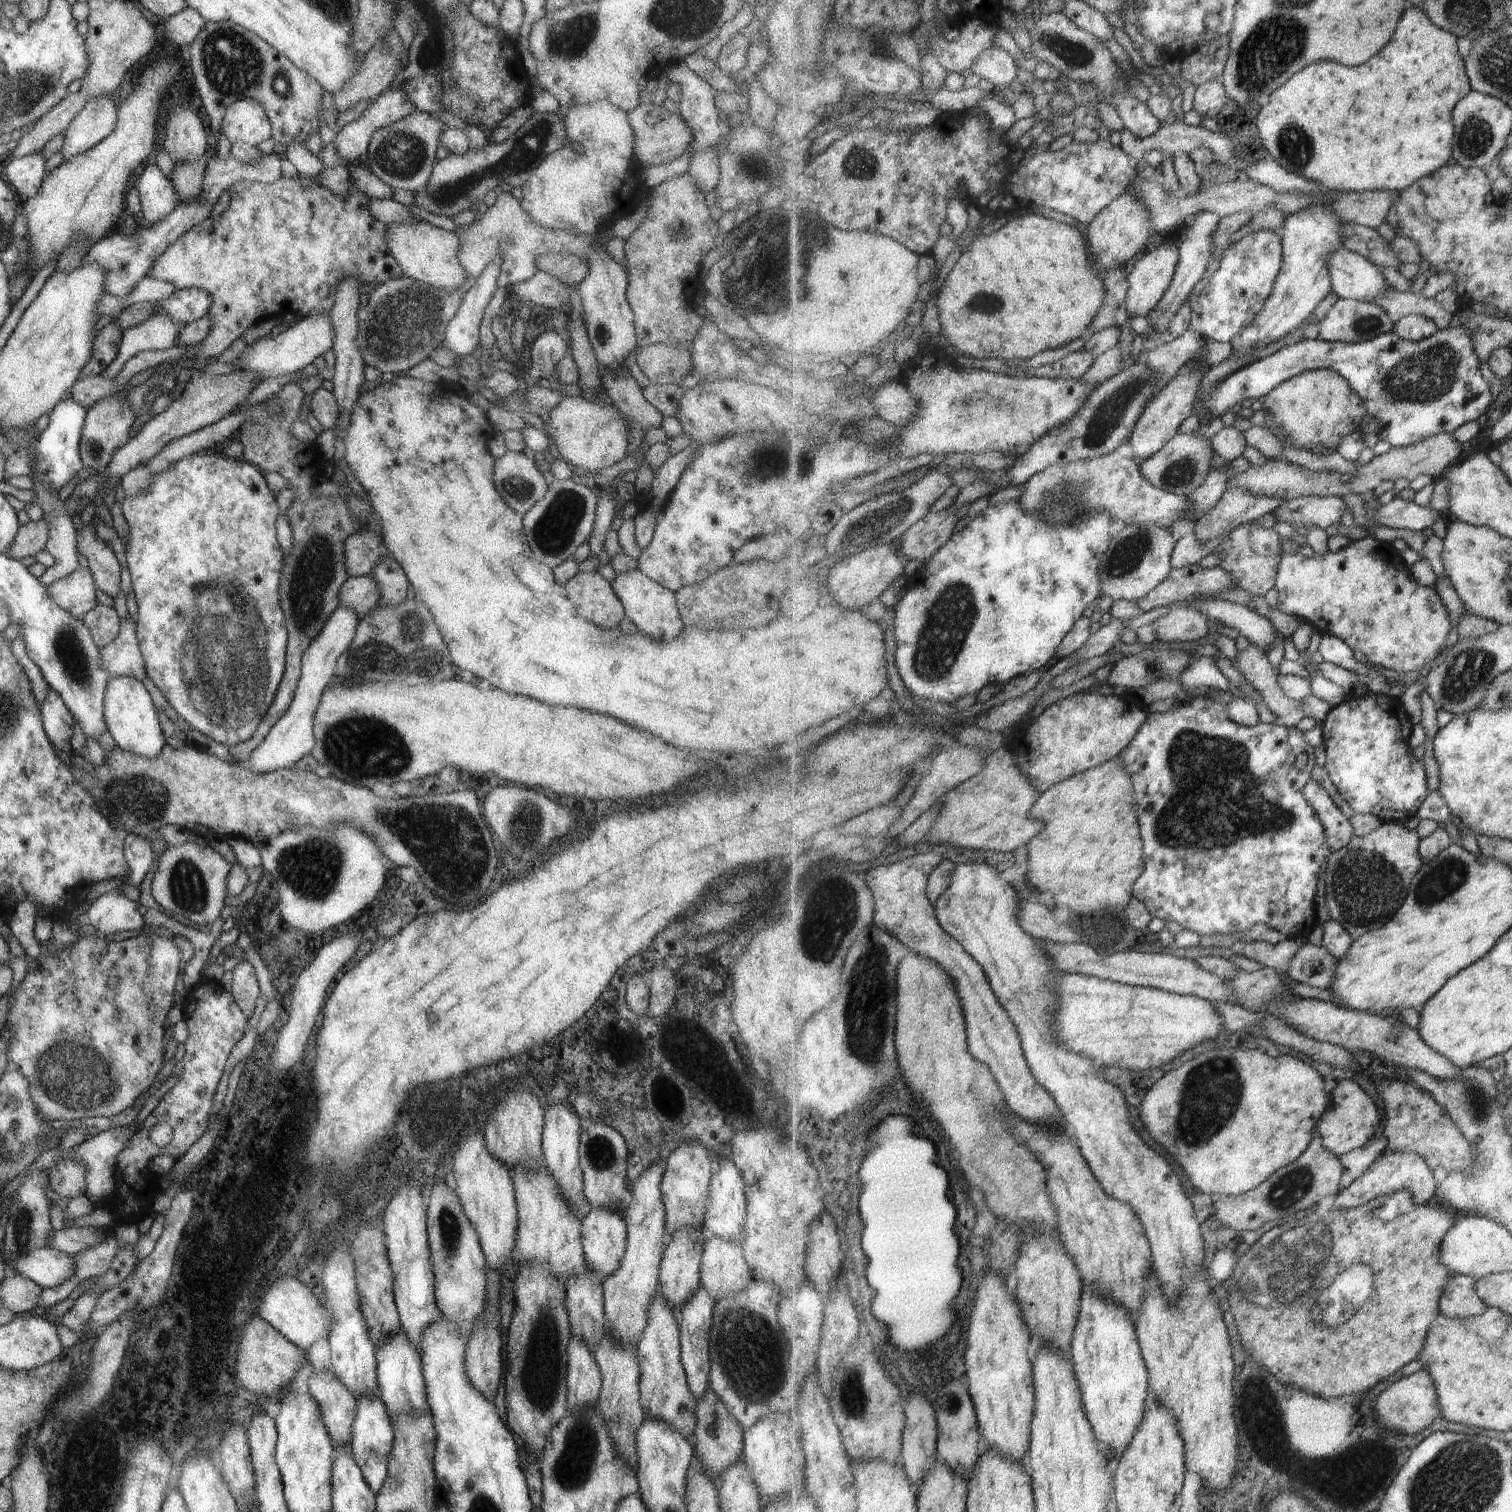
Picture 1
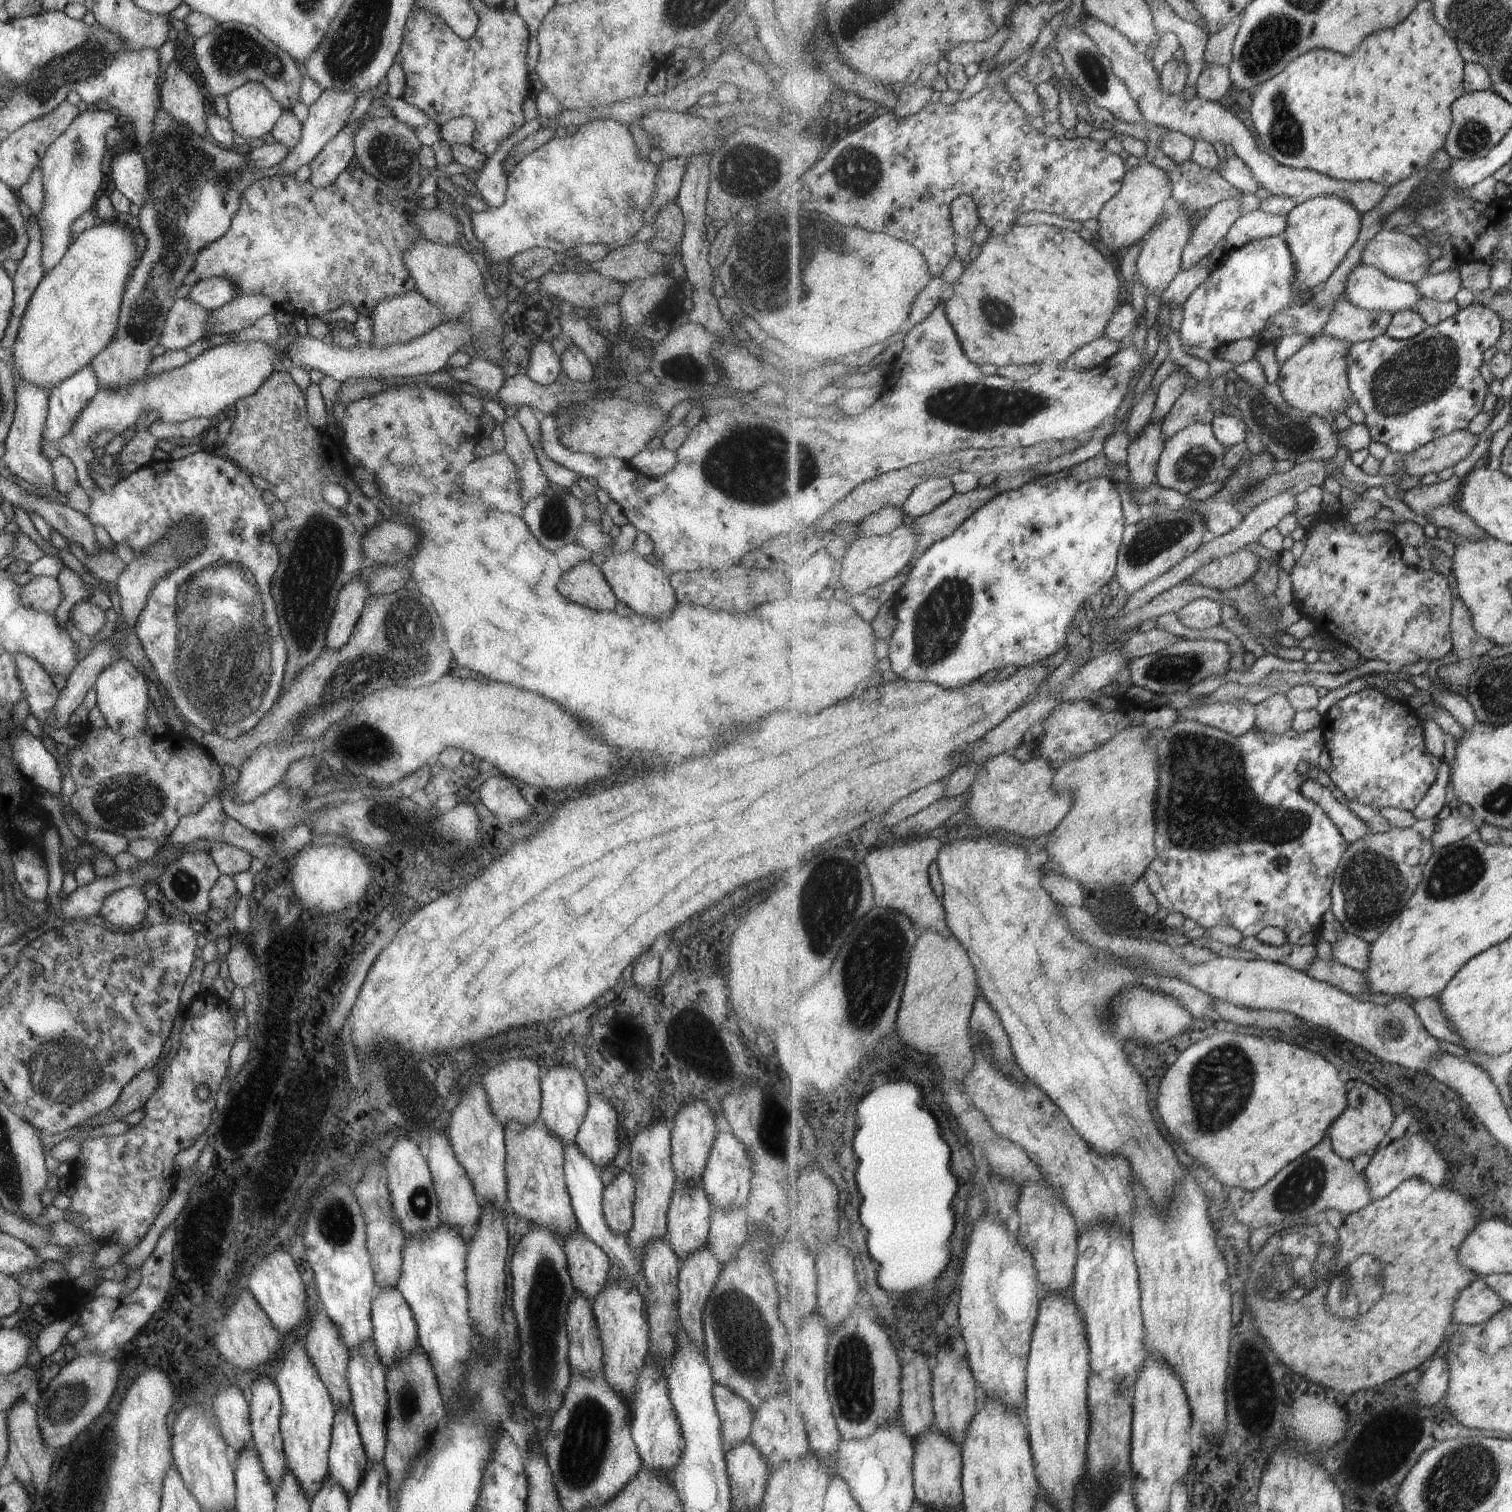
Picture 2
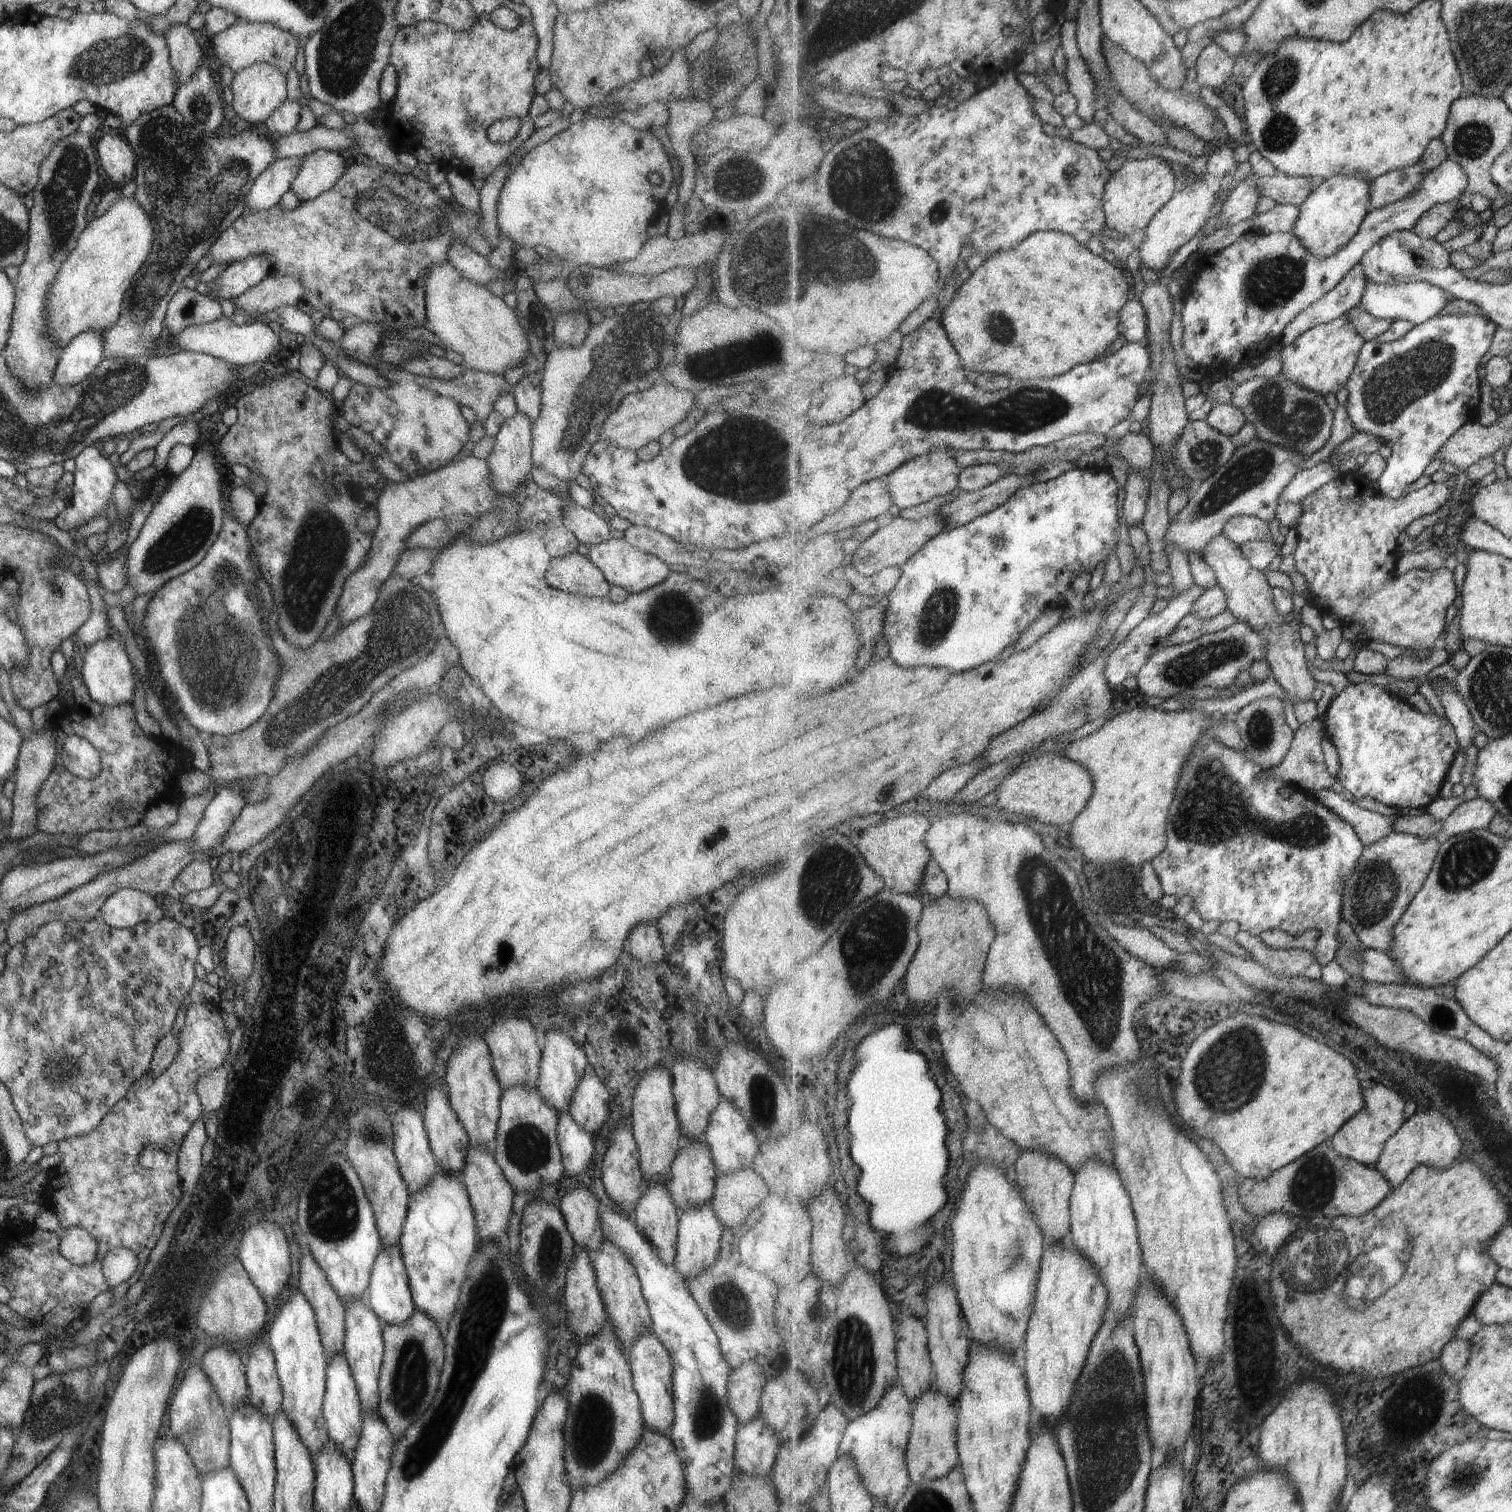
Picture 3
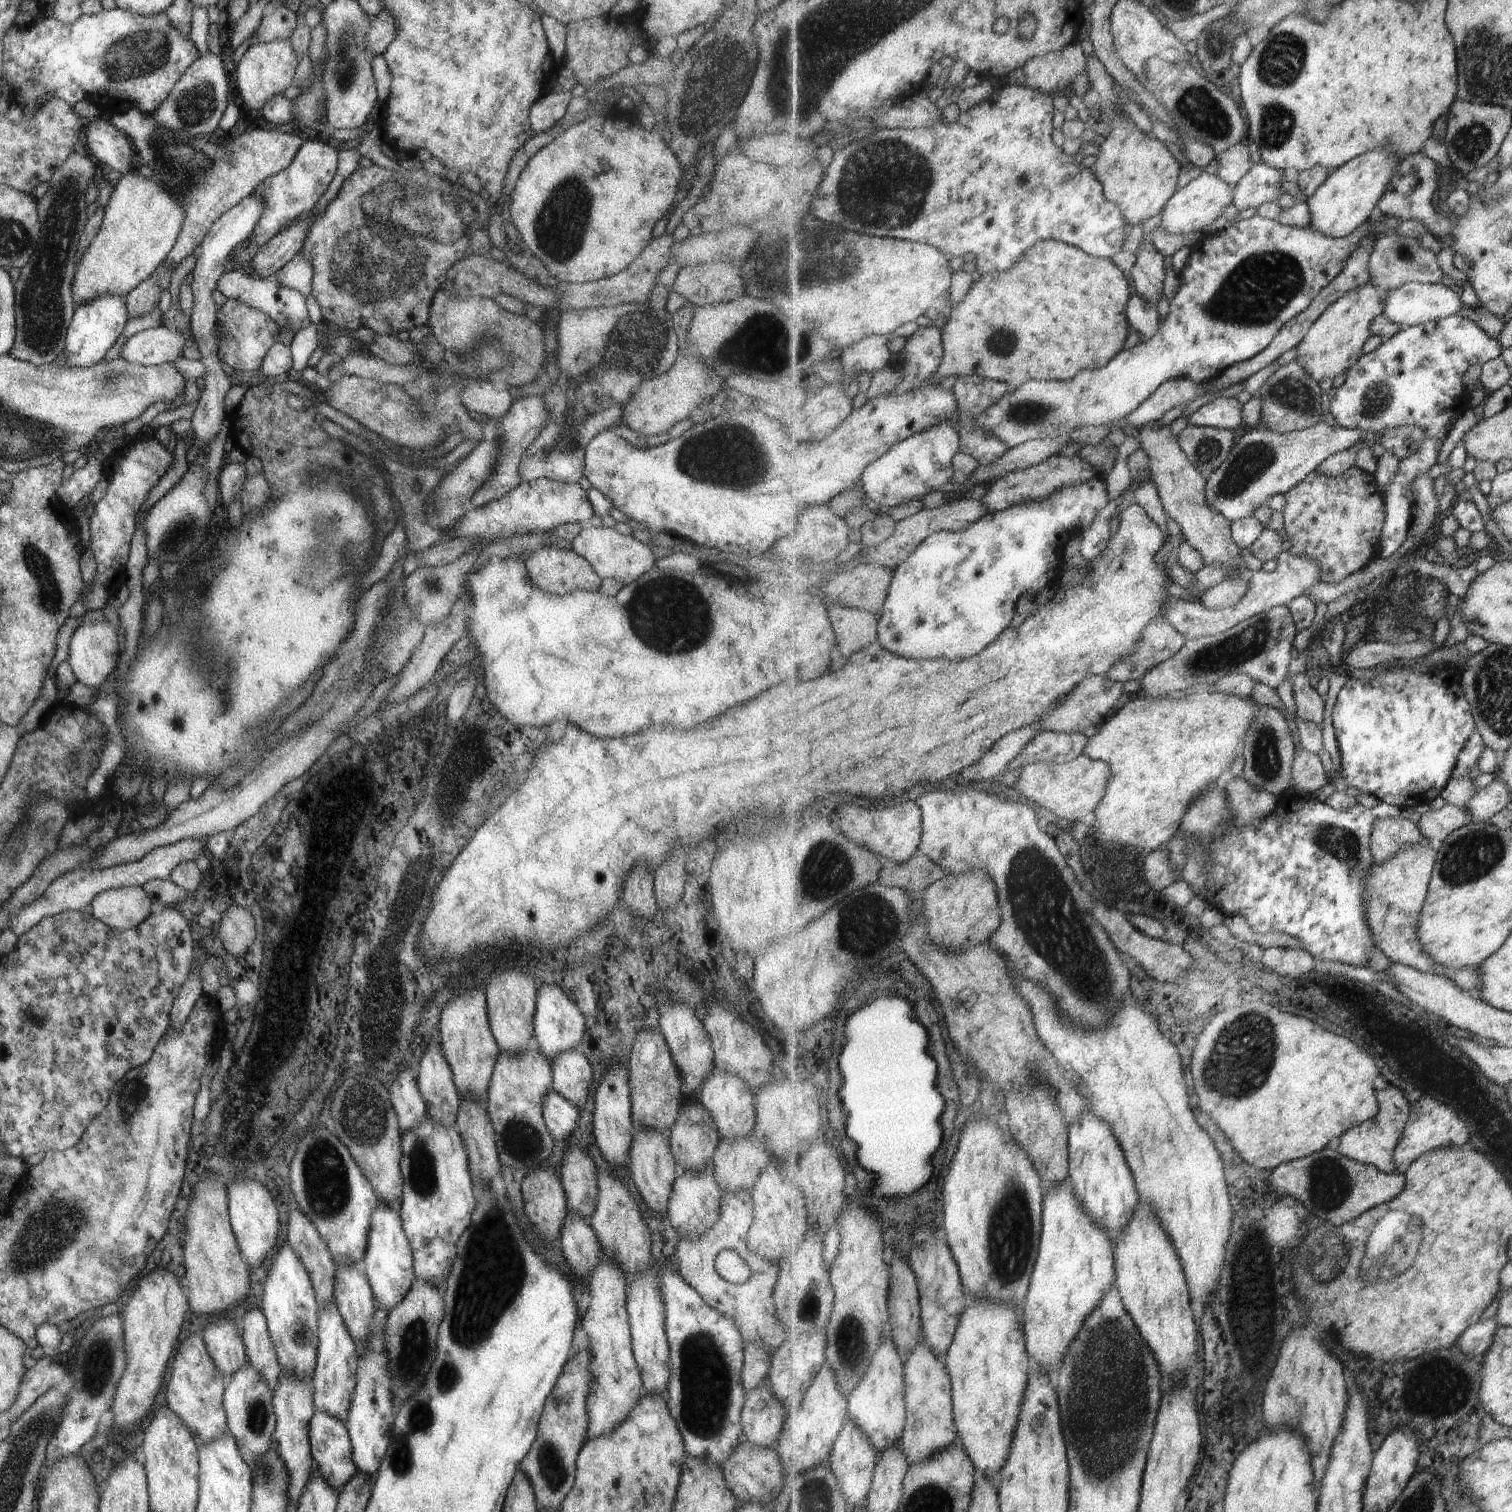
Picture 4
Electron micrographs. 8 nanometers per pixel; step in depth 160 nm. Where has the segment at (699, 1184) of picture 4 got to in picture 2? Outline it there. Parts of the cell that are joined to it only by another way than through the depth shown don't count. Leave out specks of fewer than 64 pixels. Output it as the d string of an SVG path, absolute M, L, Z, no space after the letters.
M703 1244L699 1250L687 1254L680 1262L677 1278L678 1300L676 1310L679 1320L681 1320L683 1330L687 1332L687 1336L689 1336L695 1344L701 1344L701 1348L704 1348L701 1312L703 1311L703 1304L707 1302L707 1296L709 1296L709 1292L711 1292L711 1288L713 1288L713 1284L715 1284L720 1270L719 1262L717 1262L717 1258L711 1254L711 1250L707 1248L707 1244Z

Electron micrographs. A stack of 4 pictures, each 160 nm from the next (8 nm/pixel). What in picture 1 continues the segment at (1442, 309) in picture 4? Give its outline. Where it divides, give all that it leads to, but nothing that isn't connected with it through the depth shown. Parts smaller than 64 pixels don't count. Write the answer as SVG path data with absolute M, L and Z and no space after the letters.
M1341 248L1341 250L1337 250L1331 256L1333 258L1329 258L1329 264L1331 264L1329 272L1331 272L1333 290L1335 290L1340 299L1371 303L1373 298L1389 292L1387 288L1391 287L1391 284L1387 282L1387 278L1383 276L1383 272L1373 262L1365 258L1365 256L1361 256L1361 254L1352 252L1347 248Z

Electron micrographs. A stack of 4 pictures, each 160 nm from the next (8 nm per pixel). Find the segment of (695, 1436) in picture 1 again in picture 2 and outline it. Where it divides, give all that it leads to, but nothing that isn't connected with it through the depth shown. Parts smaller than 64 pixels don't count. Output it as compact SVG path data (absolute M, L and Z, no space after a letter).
M715 1383L711 1388L711 1396L721 1422L723 1450L727 1451L749 1436L754 1409L723 1384Z

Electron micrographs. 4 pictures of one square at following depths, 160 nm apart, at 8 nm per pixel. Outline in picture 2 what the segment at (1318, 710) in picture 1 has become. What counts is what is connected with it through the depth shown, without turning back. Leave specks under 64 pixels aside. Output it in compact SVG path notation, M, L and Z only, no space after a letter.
M1276 693L1255 706L1255 730L1277 736L1293 729L1294 722L1299 719L1299 713L1291 706L1286 694Z

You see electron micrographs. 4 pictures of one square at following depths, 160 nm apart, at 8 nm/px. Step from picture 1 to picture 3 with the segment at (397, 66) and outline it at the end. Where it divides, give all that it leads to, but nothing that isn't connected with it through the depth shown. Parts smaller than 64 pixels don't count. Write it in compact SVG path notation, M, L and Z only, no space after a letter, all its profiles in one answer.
M291 156L274 160L255 178L253 186L243 196L241 209L247 212L267 210L279 203L281 196L291 187L299 170L299 157Z

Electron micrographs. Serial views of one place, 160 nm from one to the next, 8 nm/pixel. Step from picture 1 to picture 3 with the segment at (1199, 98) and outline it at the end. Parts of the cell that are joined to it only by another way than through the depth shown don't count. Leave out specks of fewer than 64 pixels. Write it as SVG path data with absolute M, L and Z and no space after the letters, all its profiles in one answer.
M1214 41L1206 46L1196 65L1196 80L1199 85L1211 87L1212 90L1223 86L1233 75L1234 58Z

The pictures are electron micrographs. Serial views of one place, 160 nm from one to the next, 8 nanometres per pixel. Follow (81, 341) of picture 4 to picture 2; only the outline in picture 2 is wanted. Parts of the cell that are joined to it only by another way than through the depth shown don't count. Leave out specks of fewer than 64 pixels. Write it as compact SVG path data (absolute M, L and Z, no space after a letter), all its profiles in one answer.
M91 362L73 372L71 376L63 378L55 384L48 394L46 420L42 431L45 440L59 440L65 436L77 414L87 406L87 400L97 390L97 376L91 368Z

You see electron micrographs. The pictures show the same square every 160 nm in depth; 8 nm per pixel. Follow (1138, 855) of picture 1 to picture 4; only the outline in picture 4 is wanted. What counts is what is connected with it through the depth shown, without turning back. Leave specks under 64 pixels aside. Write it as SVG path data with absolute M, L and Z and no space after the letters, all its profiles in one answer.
M1209 688L1192 691L1189 696L1177 700L1171 700L1171 696L1153 698L1139 695L1137 700L1123 705L1100 724L1097 733L1083 740L1081 754L1110 764L1112 774L1106 795L1094 810L1099 820L1097 828L1094 826L1091 830L1095 830L1095 838L1135 846L1141 852L1163 848L1179 830L1190 804L1233 766L1259 707L1262 706L1251 698L1244 699Z

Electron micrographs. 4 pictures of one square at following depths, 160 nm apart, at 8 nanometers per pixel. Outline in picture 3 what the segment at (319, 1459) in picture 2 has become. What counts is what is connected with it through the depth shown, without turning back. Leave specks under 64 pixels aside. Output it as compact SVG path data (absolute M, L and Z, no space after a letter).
M299 1288L289 1291L287 1297L282 1297L282 1305L275 1312L269 1330L265 1329L269 1348L274 1355L282 1395L281 1412L285 1414L285 1418L297 1432L299 1442L307 1448L309 1456L313 1459L328 1438L321 1412L325 1393L326 1359L315 1323L315 1312Z

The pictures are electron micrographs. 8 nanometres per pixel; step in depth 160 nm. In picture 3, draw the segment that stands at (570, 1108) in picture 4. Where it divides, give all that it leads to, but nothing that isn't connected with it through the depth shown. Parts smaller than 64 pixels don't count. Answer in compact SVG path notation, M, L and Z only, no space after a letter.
M556 1112L557 1124L555 1134L564 1173L577 1176L586 1172L587 1164L591 1164L593 1156L592 1135L583 1130L569 1112Z

